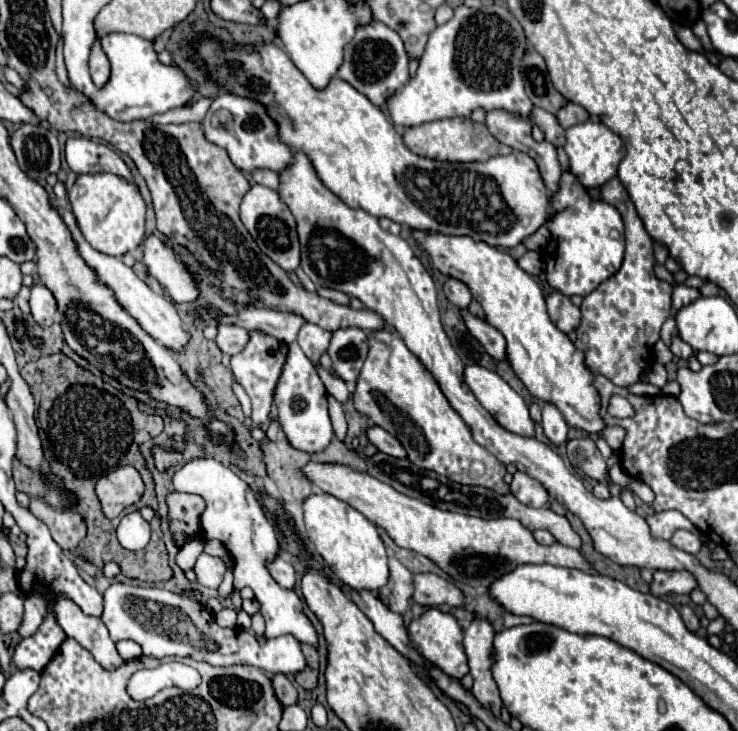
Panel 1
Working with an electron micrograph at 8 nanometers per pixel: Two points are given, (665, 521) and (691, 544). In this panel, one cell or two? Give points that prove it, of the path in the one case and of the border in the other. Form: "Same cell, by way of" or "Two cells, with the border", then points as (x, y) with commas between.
Two cells, with the border (670, 541), (670, 539), (673, 537), (673, 534), (680, 529), (690, 530), (691, 532), (699, 533)

